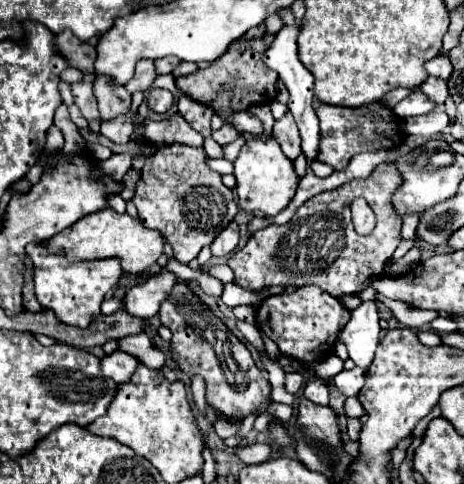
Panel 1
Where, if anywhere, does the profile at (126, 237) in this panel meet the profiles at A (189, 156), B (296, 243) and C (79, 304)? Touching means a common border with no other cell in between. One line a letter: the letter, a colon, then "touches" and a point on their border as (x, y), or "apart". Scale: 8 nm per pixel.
A: touches (152, 228)
B: apart
C: touches (84, 258)

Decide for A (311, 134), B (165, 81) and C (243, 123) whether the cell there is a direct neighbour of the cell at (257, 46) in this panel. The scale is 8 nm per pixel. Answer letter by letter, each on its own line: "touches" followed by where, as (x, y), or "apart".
A: touches (265, 63)
B: touches (176, 86)
C: touches (236, 113)

